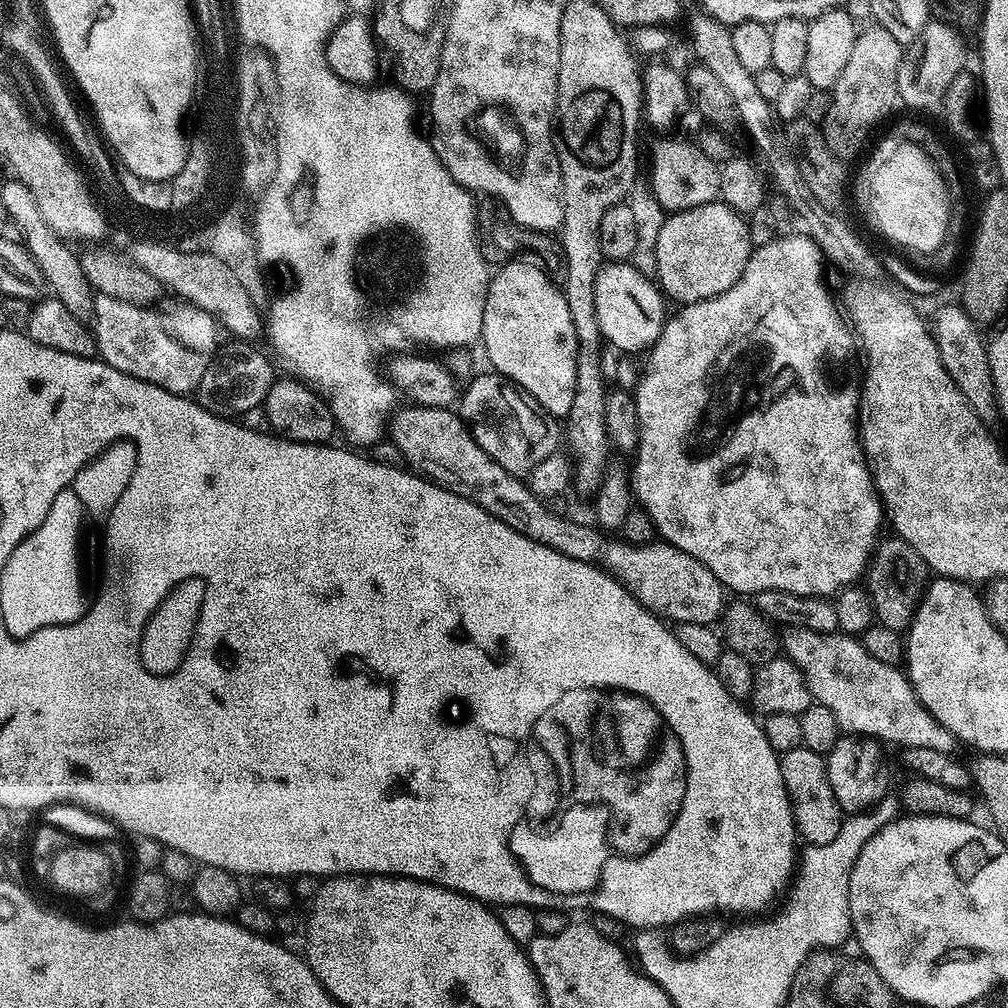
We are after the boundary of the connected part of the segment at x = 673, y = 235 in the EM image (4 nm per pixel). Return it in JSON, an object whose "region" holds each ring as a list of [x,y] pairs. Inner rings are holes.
{"region":[[[713,202],[694,206],[690,210],[673,212],[667,217],[668,221],[656,232],[656,273],[658,287],[669,301],[677,300],[677,305],[693,304],[714,298],[738,278],[742,278],[742,270],[746,270],[746,262],[753,254],[752,239],[748,233],[748,221],[741,213],[723,202]]]}

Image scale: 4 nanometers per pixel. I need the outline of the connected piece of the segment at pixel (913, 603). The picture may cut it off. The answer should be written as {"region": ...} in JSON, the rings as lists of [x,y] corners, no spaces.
{"region":[[[899,538],[881,539],[877,543],[866,569],[866,591],[872,600],[875,619],[887,628],[891,624],[900,624],[907,629],[924,595],[924,589],[930,580],[928,563],[921,558],[918,550]]]}

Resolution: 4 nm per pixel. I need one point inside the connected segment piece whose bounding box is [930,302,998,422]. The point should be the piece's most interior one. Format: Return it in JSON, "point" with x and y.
{"point":[956,333]}

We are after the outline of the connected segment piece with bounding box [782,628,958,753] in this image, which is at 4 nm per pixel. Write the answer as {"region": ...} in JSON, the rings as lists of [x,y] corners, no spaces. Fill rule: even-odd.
{"region":[[[793,628],[787,635],[782,640],[787,659],[802,670],[813,701],[826,706],[826,710],[838,718],[838,726],[845,733],[866,736],[885,745],[900,744],[901,749],[921,748],[951,753],[952,747],[957,747],[956,737],[948,733],[946,726],[942,726],[926,706],[922,706],[907,675],[895,664],[870,658],[855,635],[839,630],[815,632],[805,628]]]}

